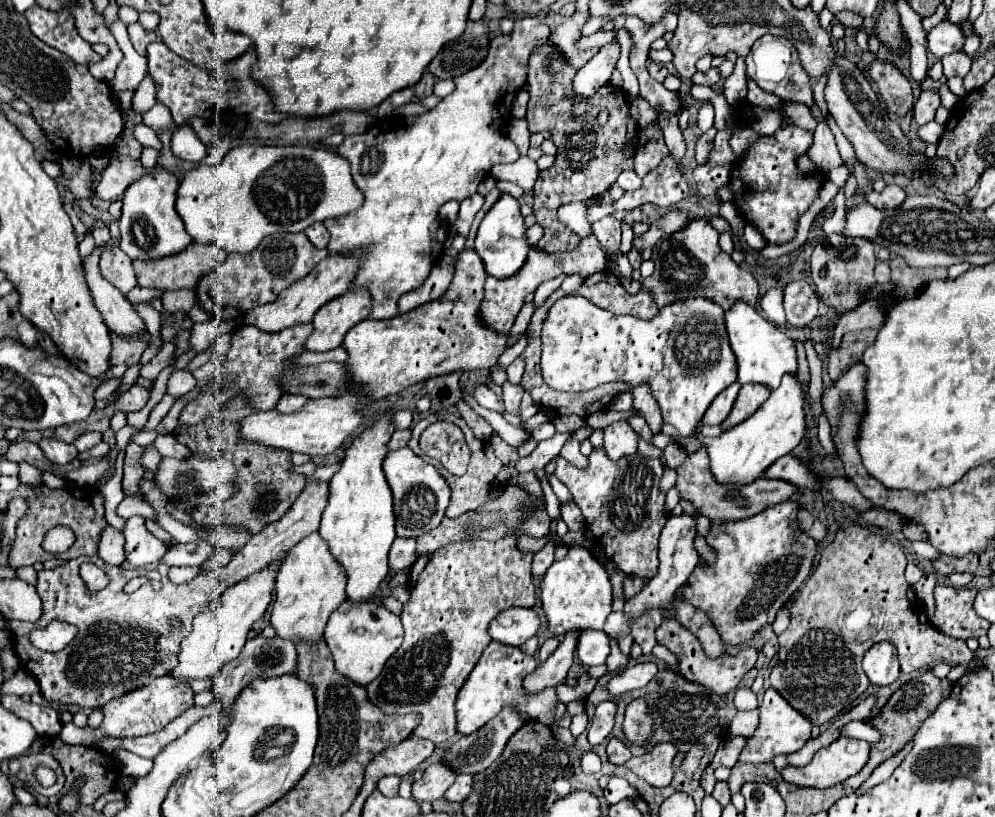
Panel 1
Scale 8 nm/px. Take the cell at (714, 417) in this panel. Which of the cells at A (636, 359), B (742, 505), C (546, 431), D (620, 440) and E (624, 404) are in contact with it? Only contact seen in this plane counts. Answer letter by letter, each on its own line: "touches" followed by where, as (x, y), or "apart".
A: touches (713, 399)
B: apart
C: apart
D: apart
E: apart

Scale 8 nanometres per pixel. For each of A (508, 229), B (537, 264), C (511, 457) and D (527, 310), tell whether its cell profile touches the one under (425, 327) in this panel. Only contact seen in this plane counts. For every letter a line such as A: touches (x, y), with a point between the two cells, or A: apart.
A: touches (481, 262)
B: touches (479, 317)
C: apart
D: touches (507, 340)

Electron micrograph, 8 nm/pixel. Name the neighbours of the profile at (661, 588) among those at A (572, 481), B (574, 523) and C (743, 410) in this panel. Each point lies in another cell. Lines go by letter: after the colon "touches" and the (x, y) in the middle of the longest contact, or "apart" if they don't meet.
A: touches (657, 550)
B: apart
C: apart

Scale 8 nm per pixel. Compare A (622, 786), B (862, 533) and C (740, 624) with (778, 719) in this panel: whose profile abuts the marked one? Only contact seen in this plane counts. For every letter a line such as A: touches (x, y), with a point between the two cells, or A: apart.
A: apart
B: touches (791, 705)
C: apart

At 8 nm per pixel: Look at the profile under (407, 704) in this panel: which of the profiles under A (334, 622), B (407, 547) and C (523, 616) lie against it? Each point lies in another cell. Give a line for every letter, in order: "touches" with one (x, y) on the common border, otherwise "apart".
A: touches (392, 654)
B: touches (413, 563)
C: touches (501, 612)

